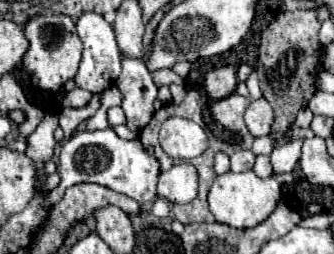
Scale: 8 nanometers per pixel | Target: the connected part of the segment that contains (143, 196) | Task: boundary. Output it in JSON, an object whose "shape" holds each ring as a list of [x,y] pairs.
{"shape":[[[81,131],[75,133],[69,141],[63,143],[59,155],[59,175],[61,183],[45,197],[47,203],[41,203],[43,209],[51,209],[61,201],[61,195],[67,187],[77,183],[99,183],[117,193],[133,197],[137,203],[149,203],[157,199],[157,179],[159,179],[159,161],[153,157],[153,147],[143,147],[139,139],[125,141],[113,133],[105,131]]]}

